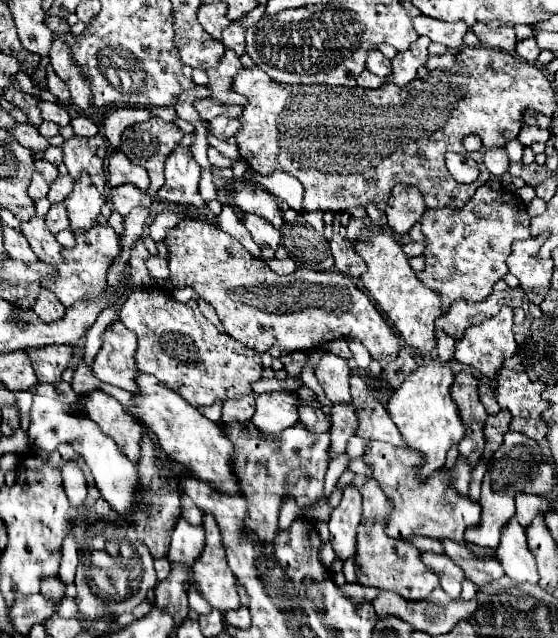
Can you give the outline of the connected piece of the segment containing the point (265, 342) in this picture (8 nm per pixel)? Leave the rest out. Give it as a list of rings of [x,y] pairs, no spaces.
[[[185,219],[175,229],[167,231],[167,249],[173,285],[179,289],[191,287],[201,299],[211,303],[211,307],[223,321],[225,331],[257,353],[271,353],[271,357],[281,357],[293,351],[309,351],[333,339],[357,339],[365,345],[365,349],[375,361],[387,365],[397,359],[397,353],[401,349],[397,335],[385,323],[385,319],[369,301],[369,297],[339,271],[319,273],[309,269],[297,269],[291,275],[281,277],[271,271],[265,261],[253,259],[237,239],[223,233],[217,225],[191,219]]]

